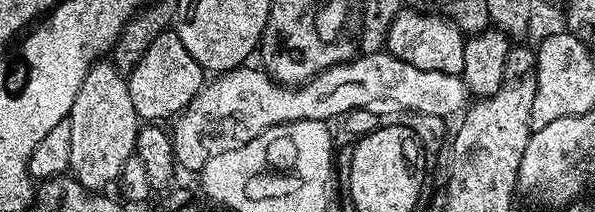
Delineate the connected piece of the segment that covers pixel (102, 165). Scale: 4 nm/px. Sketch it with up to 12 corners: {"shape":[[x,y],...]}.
{"shape":[[101,59],[68,112],[69,170],[107,190],[142,124],[125,74]]}

